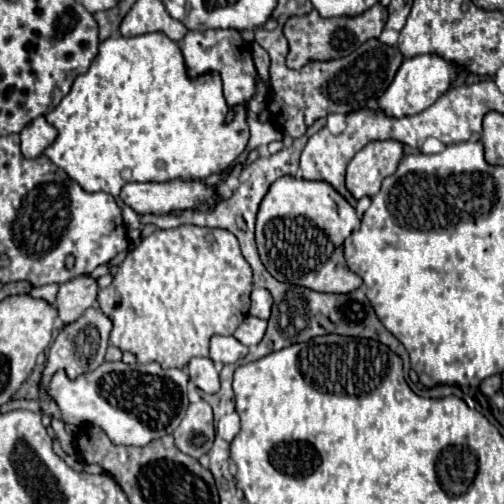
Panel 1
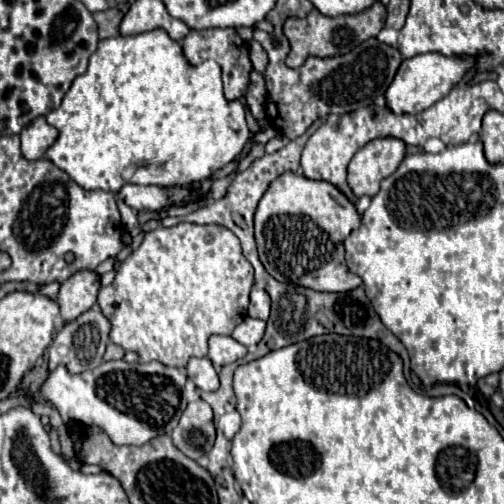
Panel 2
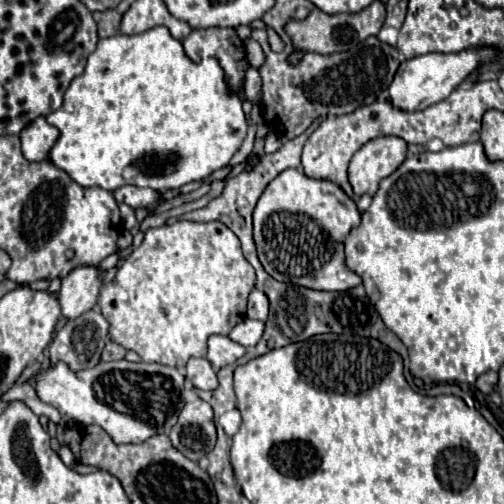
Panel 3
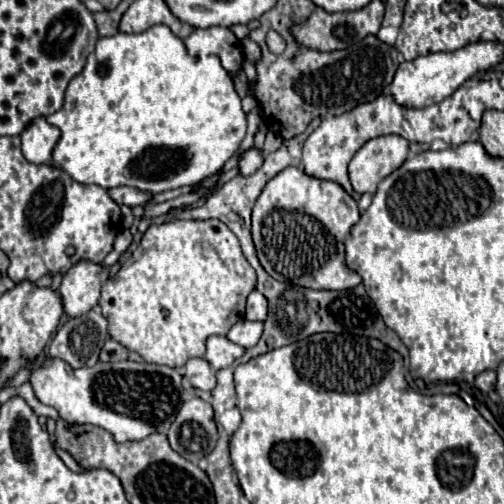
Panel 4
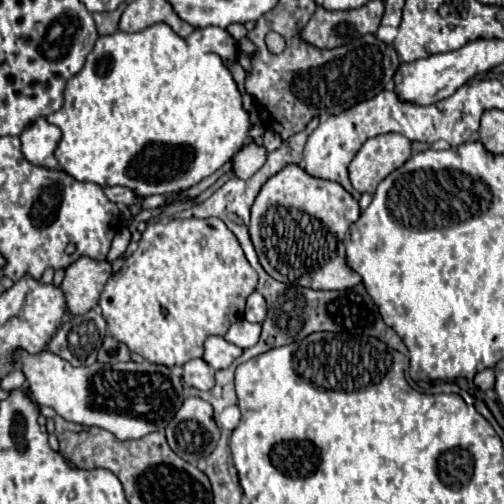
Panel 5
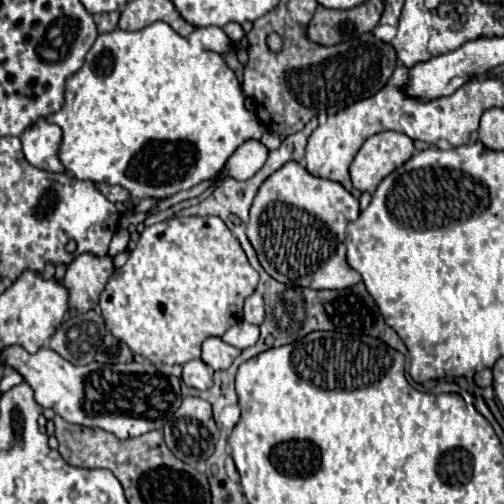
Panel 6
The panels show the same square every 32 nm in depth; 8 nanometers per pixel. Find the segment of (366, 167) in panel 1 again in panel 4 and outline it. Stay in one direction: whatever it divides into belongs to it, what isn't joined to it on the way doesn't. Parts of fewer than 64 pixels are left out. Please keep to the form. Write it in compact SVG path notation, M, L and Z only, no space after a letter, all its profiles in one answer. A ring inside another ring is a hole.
M378 136L368 140L350 160L350 182L358 194L374 194L380 180L392 174L408 156L408 142L402 136Z

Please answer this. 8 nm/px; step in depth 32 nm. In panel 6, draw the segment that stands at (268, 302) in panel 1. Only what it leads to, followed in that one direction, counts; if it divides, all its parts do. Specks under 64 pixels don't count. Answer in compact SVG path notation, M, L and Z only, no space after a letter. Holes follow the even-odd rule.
M254 292L252 296L246 298L244 304L244 320L250 324L262 324L266 312L264 312L264 300L258 292Z

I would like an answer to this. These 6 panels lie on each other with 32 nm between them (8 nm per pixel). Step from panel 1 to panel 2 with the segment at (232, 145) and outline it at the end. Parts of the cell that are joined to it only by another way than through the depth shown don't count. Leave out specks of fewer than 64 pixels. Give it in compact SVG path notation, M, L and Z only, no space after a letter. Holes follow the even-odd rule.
M164 30L106 38L98 42L98 50L90 56L88 70L76 76L62 104L46 116L48 124L60 132L46 156L84 190L118 194L128 182L156 186L200 182L234 162L246 146L250 130L244 114L242 102L228 102L224 98L220 68L190 66L180 44Z

